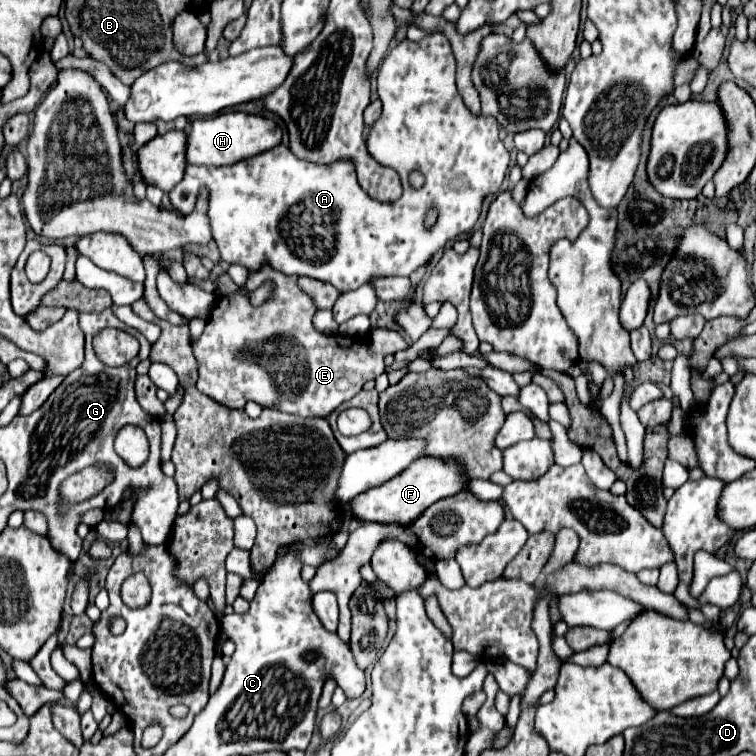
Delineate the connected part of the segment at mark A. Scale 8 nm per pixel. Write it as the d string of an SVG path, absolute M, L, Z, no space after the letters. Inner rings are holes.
M429 34L425 36L423 40L419 42L411 42L411 40L401 40L393 50L387 52L387 56L383 58L379 70L377 70L377 93L382 102L382 112L377 122L371 124L369 128L369 136L367 136L367 152L369 156L373 156L379 164L395 164L395 170L399 172L401 176L401 184L403 184L403 196L399 200L395 200L393 204L381 204L373 198L367 196L367 192L357 184L357 172L355 172L355 164L351 160L337 160L333 164L327 164L327 166L319 166L319 164L313 164L313 162L307 162L307 160L301 160L297 158L285 144L279 144L275 146L273 150L269 152L263 152L263 154L257 154L253 158L245 158L237 164L231 164L231 166L219 166L219 168L205 168L205 166L187 166L185 170L185 178L181 184L177 184L171 192L169 192L169 198L171 198L171 204L181 212L181 214L191 214L195 210L195 202L197 202L197 194L199 190L205 186L209 188L209 210L207 210L207 216L209 216L209 224L211 224L211 232L213 232L213 240L217 242L219 246L219 252L221 252L221 260L227 262L227 264L239 264L239 266L245 266L249 272L257 272L261 270L263 266L271 266L283 274L295 274L295 276L309 276L309 278L315 278L315 280L323 280L323 282L329 282L333 284L337 290L357 290L359 286L371 282L373 278L387 278L387 276L409 276L413 270L417 270L419 266L423 266L427 260L431 260L431 256L443 248L449 240L461 236L461 234L467 234L479 214L481 214L481 204L483 204L483 198L489 196L489 194L497 194L499 188L501 188L501 182L505 178L505 172L509 170L509 152L505 150L503 142L499 140L499 124L495 118L491 116L483 116L483 114L473 114L461 100L459 92L457 92L457 86L455 86L455 56L451 52L451 44L449 40L443 36L443 34ZM411 172L421 172L425 176L425 184L423 188L415 190L411 184L409 184L409 174ZM429 210L437 210L437 220L433 226L427 226L425 224L425 216Z

